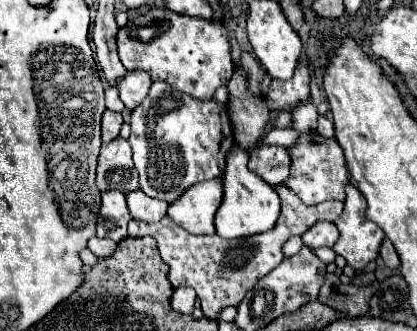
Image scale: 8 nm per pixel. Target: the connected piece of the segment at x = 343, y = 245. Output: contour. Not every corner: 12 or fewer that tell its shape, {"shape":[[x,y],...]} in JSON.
{"shape":[[345,186],[333,250],[361,270],[379,256],[385,234],[365,218],[363,194]]}

